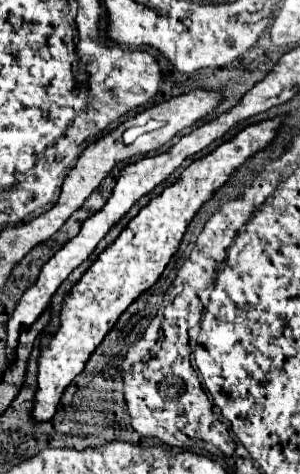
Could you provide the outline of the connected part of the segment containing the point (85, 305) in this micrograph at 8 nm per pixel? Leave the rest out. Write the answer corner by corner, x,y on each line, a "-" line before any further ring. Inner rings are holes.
272,119
250,125
234,139
222,143
210,155
190,163
182,171
180,179
174,185
166,187
162,195
154,197
80,277
80,281
72,287
70,295
62,303
60,327
50,339
42,339
40,345
36,375
38,391
34,395
34,407
30,411
34,423
50,421
54,417
64,389
72,383
78,371
84,369
86,361
102,343
104,335
116,325
118,317
126,311
126,307
158,281
170,257
176,253
188,223
202,207
202,203
208,201
212,193
220,189
240,165
244,165
256,151
264,149
274,139
280,121
282,119

